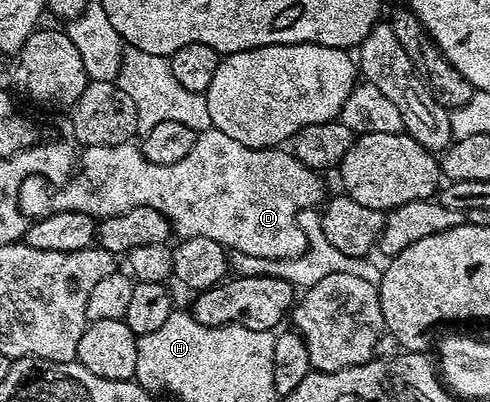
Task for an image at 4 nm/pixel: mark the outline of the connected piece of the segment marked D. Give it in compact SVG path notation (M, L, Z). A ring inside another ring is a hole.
M212 127L198 132L191 154L171 166L147 162L133 142L85 148L79 167L64 184L54 187L41 176L25 179L19 190L19 206L26 218L48 216L51 210L115 218L135 210L135 206L149 206L169 219L178 237L211 238L226 250L251 258L294 260L309 247L299 223L301 211L316 209L326 199L321 179L284 147L243 146L243 142L235 142L223 130Z

